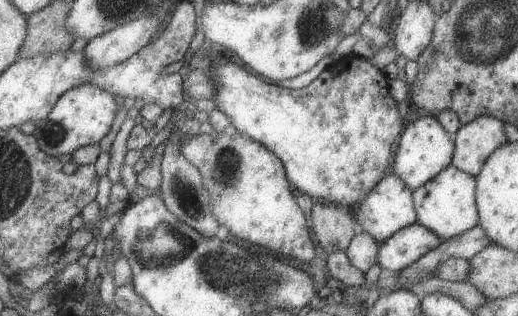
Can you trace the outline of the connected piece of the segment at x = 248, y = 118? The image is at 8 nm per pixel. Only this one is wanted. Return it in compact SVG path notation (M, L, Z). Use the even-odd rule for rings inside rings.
M218 51L203 64L208 65L208 78L216 85L212 99L215 109L229 118L231 129L262 143L274 153L283 164L287 181L313 201L357 207L381 178L390 173L394 161L391 143L399 137L405 122L398 112L398 103L389 94L388 77L369 60L347 56L321 71L306 87L296 90L261 81Z

